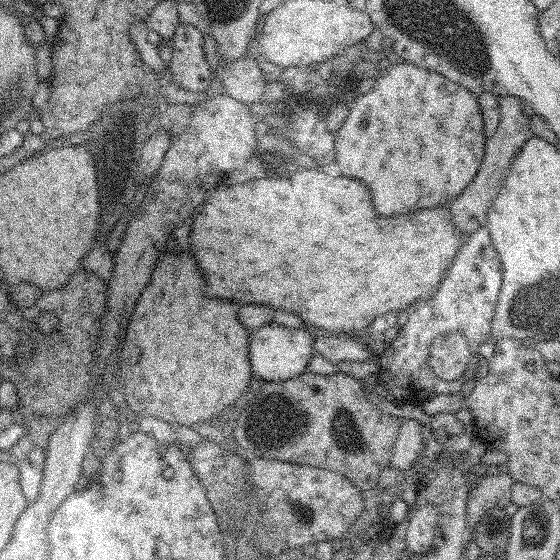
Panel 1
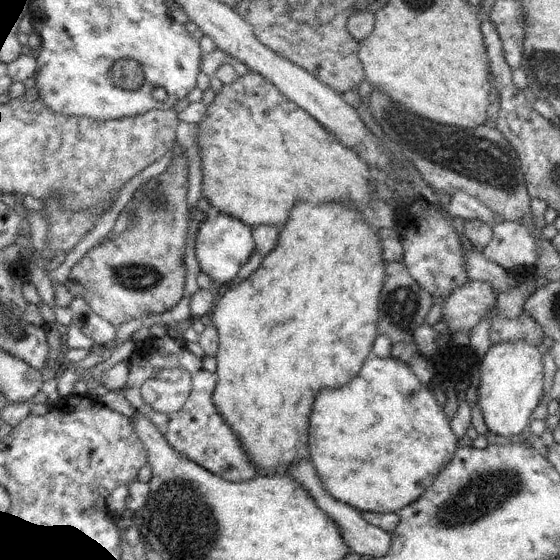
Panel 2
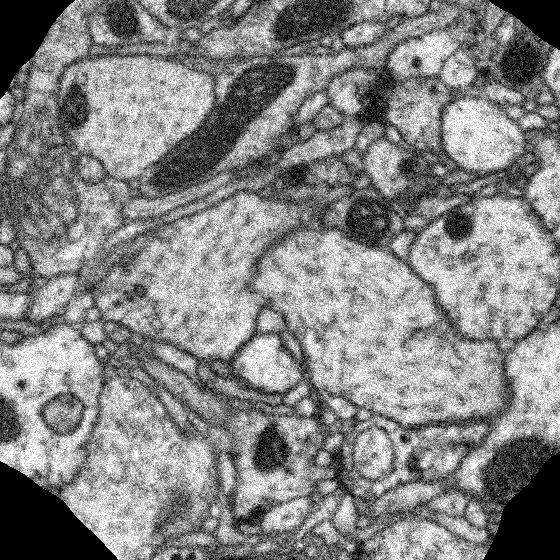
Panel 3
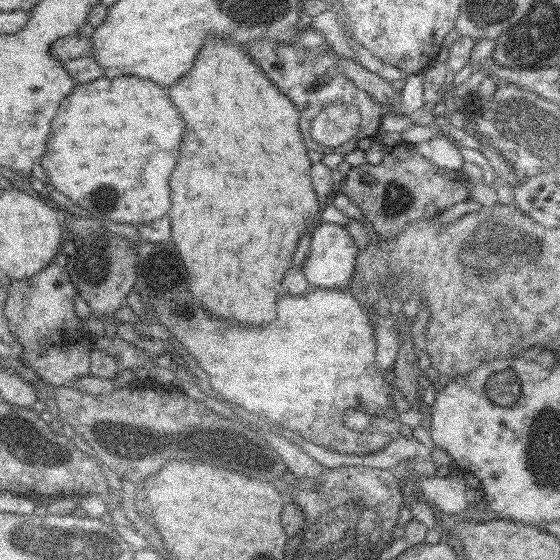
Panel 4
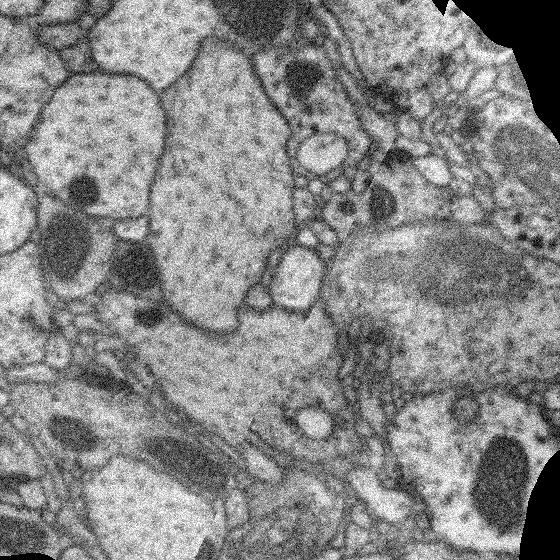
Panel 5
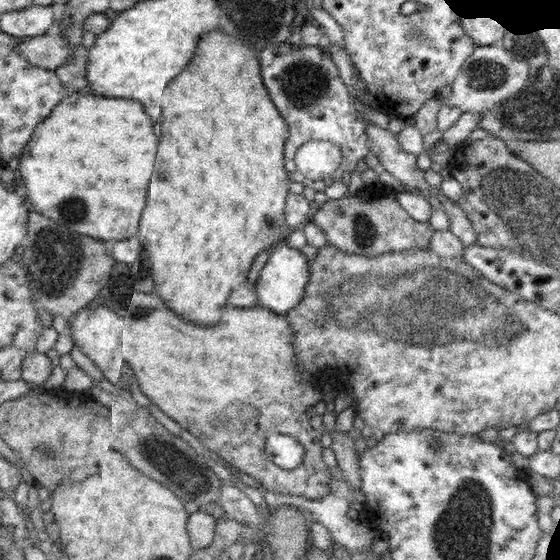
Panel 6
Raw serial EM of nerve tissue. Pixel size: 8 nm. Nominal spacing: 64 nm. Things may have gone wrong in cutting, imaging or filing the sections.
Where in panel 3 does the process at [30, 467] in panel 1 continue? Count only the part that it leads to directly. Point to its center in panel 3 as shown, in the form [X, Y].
[4, 305]

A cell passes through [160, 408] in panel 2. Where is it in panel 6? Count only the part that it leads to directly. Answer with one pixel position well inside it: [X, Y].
[318, 160]

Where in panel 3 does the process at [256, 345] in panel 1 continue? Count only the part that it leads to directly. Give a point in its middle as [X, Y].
[263, 361]

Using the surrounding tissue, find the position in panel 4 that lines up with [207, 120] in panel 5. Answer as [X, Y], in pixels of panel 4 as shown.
[216, 110]

